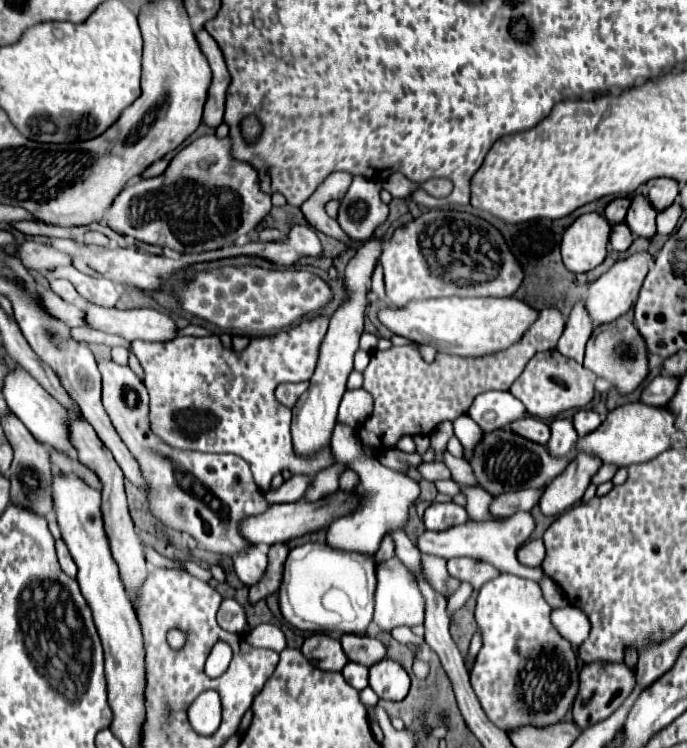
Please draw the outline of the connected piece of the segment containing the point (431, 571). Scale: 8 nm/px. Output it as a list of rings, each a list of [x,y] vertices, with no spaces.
[[[423,554],[423,578],[427,578],[427,584],[431,588],[435,588],[435,592],[441,592],[447,596],[447,578],[449,572],[447,572],[447,560],[445,558],[439,558],[439,556],[429,556],[429,554]]]

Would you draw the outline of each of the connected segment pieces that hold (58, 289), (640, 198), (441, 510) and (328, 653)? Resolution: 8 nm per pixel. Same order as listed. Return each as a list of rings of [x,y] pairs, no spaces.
[[[55,280],[55,282],[51,282],[49,286],[51,286],[51,290],[53,290],[57,296],[61,296],[65,302],[77,302],[77,298],[79,298],[77,290],[75,290],[73,284],[67,282],[67,280]]]
[[[637,194],[637,196],[633,196],[633,202],[627,212],[625,222],[629,224],[629,228],[635,236],[651,238],[657,232],[655,230],[655,216],[657,216],[657,210],[651,206],[651,202],[647,202],[647,196]]]
[[[431,504],[427,510],[425,510],[425,526],[427,530],[447,530],[451,526],[457,526],[457,524],[463,524],[467,522],[467,512],[463,506],[459,504]]]
[[[329,634],[309,636],[303,642],[301,652],[313,666],[319,666],[319,670],[341,670],[349,662],[343,654],[341,642],[331,638]]]

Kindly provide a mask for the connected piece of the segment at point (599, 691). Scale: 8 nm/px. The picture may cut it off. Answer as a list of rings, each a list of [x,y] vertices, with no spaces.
[[[589,662],[581,668],[579,674],[579,698],[575,698],[573,706],[573,722],[585,730],[595,722],[609,718],[635,690],[635,672],[625,662]]]

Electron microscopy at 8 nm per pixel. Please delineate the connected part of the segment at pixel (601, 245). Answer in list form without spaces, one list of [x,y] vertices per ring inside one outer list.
[[[591,212],[579,216],[567,230],[561,242],[563,264],[571,272],[589,272],[607,256],[611,224],[605,216]]]

